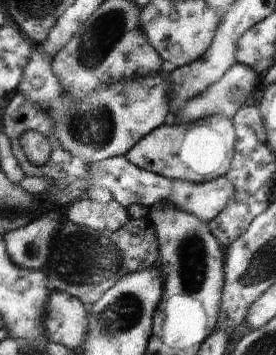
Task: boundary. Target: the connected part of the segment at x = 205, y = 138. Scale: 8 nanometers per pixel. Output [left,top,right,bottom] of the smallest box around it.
[125,115,238,183]

